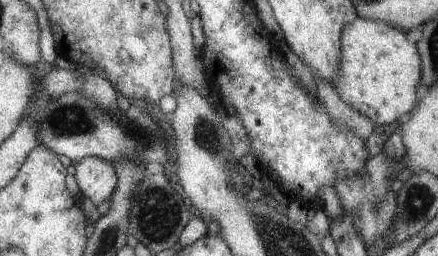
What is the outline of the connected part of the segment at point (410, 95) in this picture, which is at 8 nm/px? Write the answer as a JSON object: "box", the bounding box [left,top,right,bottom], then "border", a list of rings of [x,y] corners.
{"box":[331,17,420,124],"border":[[[355,17],[343,26],[340,34],[340,65],[331,84],[337,96],[347,106],[367,116],[373,124],[391,124],[404,114],[409,114],[416,105],[416,88],[420,82],[420,56],[416,44],[407,42],[405,32],[381,21]]]}

